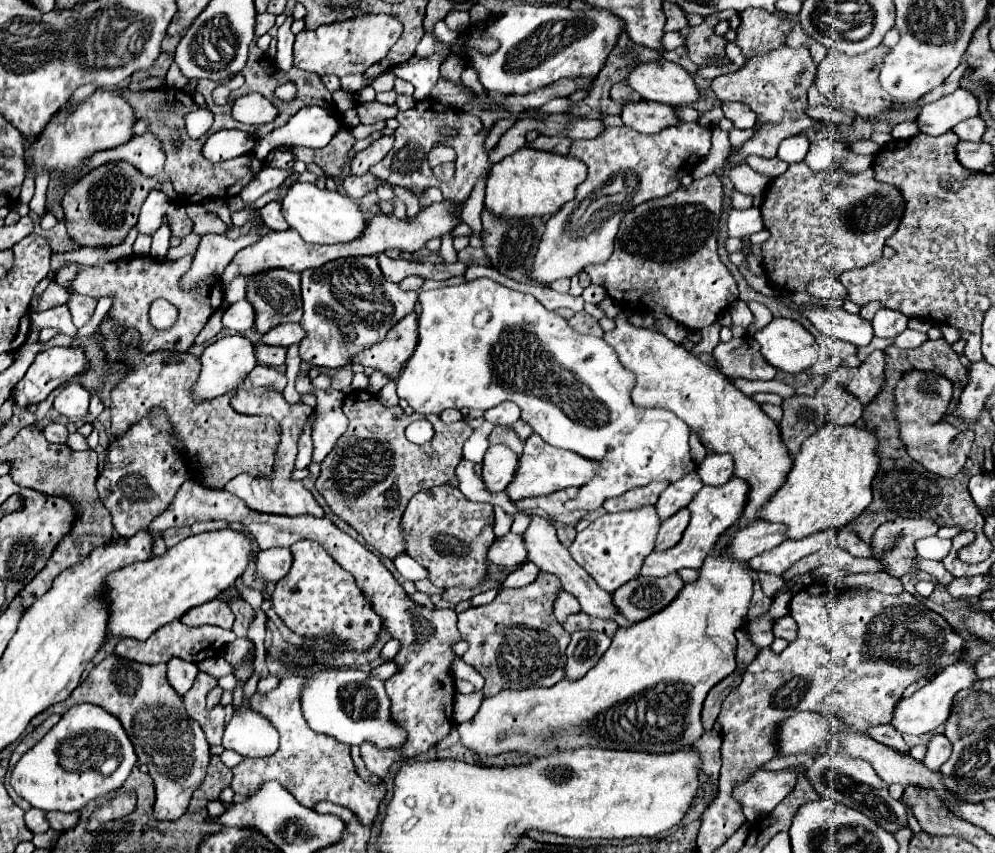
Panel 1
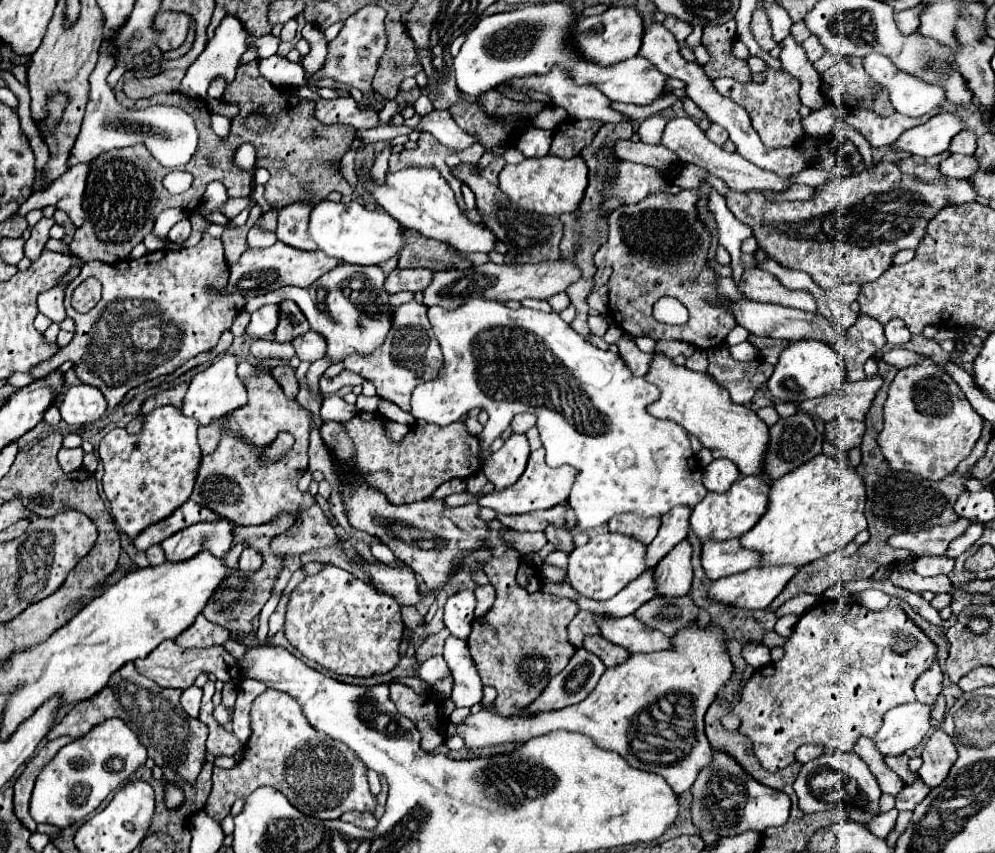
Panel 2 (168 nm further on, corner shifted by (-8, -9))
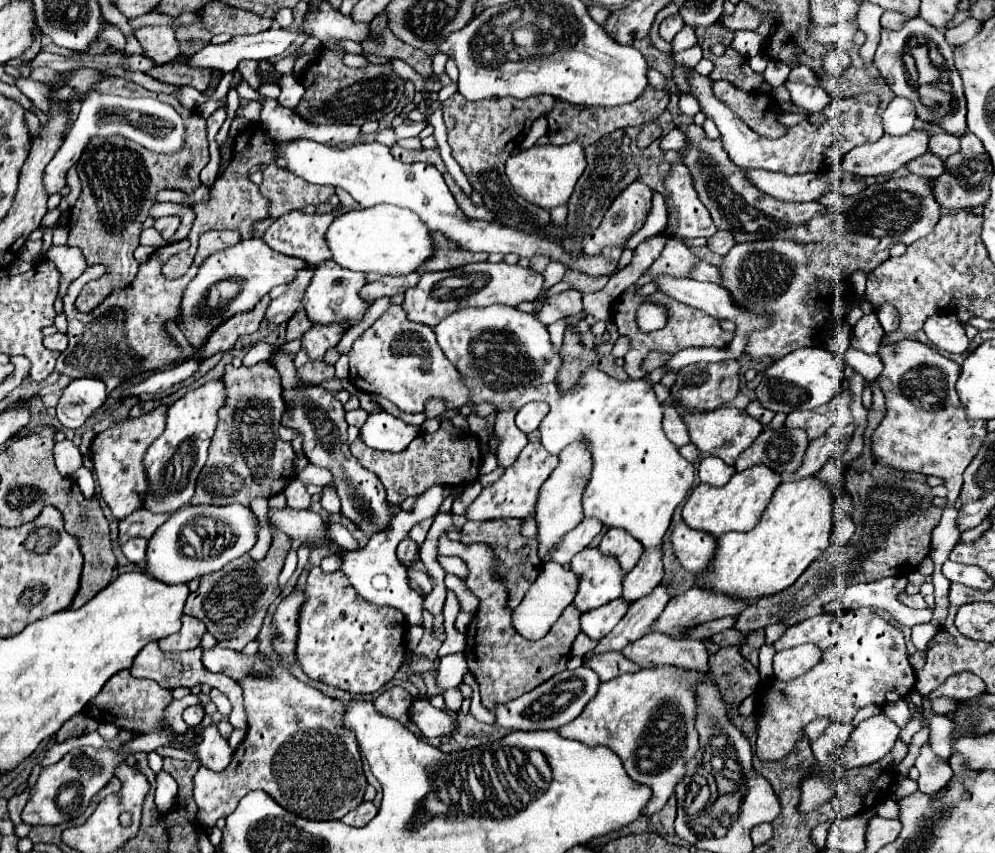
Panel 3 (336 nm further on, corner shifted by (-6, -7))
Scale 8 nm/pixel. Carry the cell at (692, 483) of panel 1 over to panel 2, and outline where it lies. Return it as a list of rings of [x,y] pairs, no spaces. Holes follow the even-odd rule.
[[[677,505],[671,513],[661,517],[661,527],[657,537],[647,547],[647,567],[655,567],[661,557],[665,557],[679,541],[687,537],[691,507]]]

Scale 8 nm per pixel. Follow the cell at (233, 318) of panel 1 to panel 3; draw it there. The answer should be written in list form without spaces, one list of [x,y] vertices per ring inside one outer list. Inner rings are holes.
[[[307,265],[305,269],[297,271],[293,283],[289,285],[289,289],[275,301],[271,301],[265,319],[275,321],[277,325],[291,319],[293,313],[297,313],[301,309],[301,299],[305,293],[305,287],[309,287],[309,279],[313,277],[313,267]]]

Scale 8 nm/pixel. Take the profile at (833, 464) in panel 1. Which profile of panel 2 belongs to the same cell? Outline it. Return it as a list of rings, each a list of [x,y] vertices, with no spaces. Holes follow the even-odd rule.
[[[819,453],[799,469],[771,483],[767,511],[757,525],[741,537],[741,545],[761,551],[761,565],[811,563],[845,547],[859,531],[867,529],[865,503],[865,485],[855,473],[855,467],[841,463],[831,455]]]

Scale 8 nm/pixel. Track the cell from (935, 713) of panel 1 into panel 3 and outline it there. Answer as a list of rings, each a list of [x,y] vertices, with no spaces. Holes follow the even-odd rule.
[[[883,713],[859,723],[849,741],[839,747],[839,769],[847,771],[853,767],[867,767],[883,759],[899,737],[899,727]]]

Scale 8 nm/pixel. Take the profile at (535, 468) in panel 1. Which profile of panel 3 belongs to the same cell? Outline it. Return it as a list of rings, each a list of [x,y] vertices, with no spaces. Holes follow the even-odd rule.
[[[527,443],[527,447],[521,451],[521,455],[513,463],[513,467],[507,467],[505,473],[495,483],[481,489],[479,497],[467,507],[465,517],[469,521],[529,517],[535,509],[535,501],[537,501],[537,493],[539,493],[541,485],[551,475],[551,471],[557,467],[557,463],[559,463],[557,455],[549,455],[541,443]]]

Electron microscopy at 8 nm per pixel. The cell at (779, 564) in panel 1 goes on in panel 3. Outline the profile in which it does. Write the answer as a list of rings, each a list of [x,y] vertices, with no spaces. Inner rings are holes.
[[[691,587],[687,589],[683,595],[677,595],[673,597],[665,611],[655,619],[655,623],[649,627],[651,633],[663,633],[667,637],[675,637],[675,639],[681,639],[687,635],[689,629],[701,625],[701,623],[707,623],[707,621],[713,621],[713,619],[721,619],[721,617],[727,617],[727,615],[739,615],[749,603],[741,601],[741,599],[731,599],[727,595],[719,595],[715,591],[707,591],[707,589],[697,589],[697,587]]]

